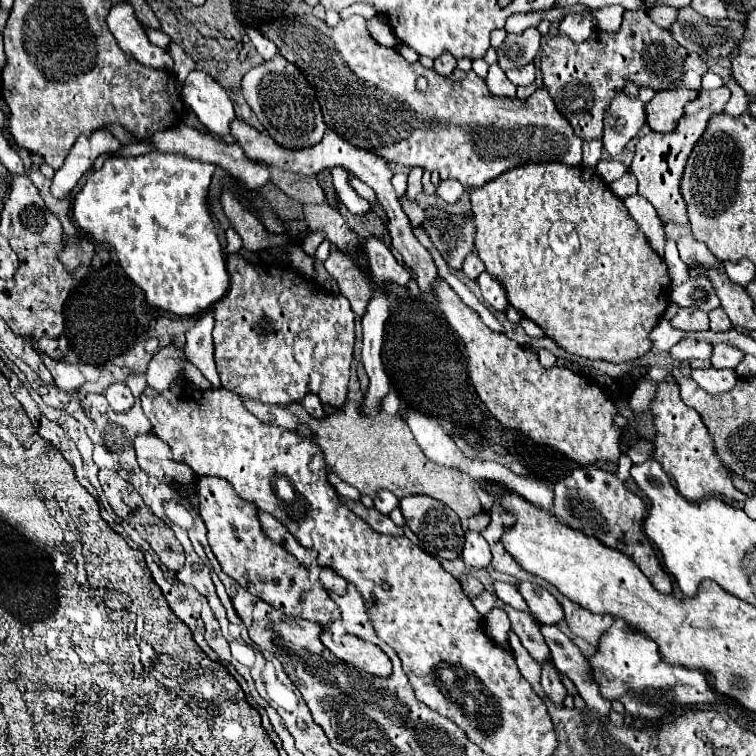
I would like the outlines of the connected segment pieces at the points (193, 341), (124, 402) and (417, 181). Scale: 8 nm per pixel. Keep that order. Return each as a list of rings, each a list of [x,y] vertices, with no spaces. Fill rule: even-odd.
[[[207,311],[199,317],[199,321],[187,331],[187,343],[183,347],[187,359],[199,367],[199,371],[205,375],[205,379],[211,381],[213,389],[221,387],[215,359],[213,359],[213,313]]]
[[[113,383],[113,385],[109,385],[107,391],[105,391],[105,397],[107,397],[109,405],[115,411],[127,411],[133,405],[133,401],[135,401],[135,397],[131,395],[131,391],[127,389],[125,383]]]
[[[413,167],[411,173],[409,173],[409,187],[407,187],[407,197],[409,199],[415,199],[417,193],[421,193],[421,175],[423,175],[423,169],[419,167]]]

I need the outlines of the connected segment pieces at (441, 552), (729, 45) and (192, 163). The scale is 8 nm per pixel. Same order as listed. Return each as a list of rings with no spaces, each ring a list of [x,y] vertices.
[[[427,495],[403,497],[401,503],[399,503],[399,509],[401,509],[403,517],[405,517],[405,523],[419,537],[419,541],[423,543],[423,547],[425,547],[425,551],[429,555],[441,557],[441,559],[457,559],[461,555],[463,529],[461,529],[461,521],[457,517],[457,513],[453,513],[453,509],[449,509],[441,501],[431,499]]]
[[[681,7],[677,21],[669,27],[669,31],[675,37],[675,41],[687,51],[699,55],[705,55],[707,51],[711,55],[729,57],[733,51],[737,51],[745,27],[731,19],[707,21],[691,7]]]
[[[151,151],[141,157],[113,157],[107,159],[99,171],[91,173],[73,205],[73,217],[79,229],[93,241],[107,243],[115,249],[123,271],[143,289],[145,301],[179,317],[205,311],[229,289],[225,257],[207,211],[207,189],[213,171],[215,165],[179,153]]]

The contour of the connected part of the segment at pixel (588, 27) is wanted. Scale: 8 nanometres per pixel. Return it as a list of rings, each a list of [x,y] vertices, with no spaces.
[[[567,13],[565,19],[561,21],[559,27],[563,33],[567,33],[573,41],[585,41],[587,37],[591,37],[591,33],[597,29],[597,23],[593,19],[591,13],[587,13],[587,17],[583,13]]]

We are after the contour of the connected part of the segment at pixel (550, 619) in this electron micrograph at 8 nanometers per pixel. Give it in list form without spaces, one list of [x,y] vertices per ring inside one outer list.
[[[521,583],[519,585],[519,593],[523,595],[523,599],[529,605],[529,611],[533,613],[533,617],[543,623],[543,625],[557,625],[559,621],[563,621],[563,607],[561,603],[543,587],[535,585],[535,583]]]

